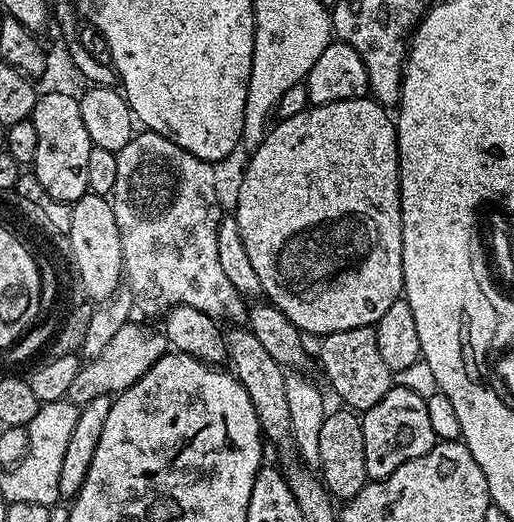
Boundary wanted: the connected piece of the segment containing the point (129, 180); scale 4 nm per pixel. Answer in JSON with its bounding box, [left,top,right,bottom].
[110,130,246,325]

